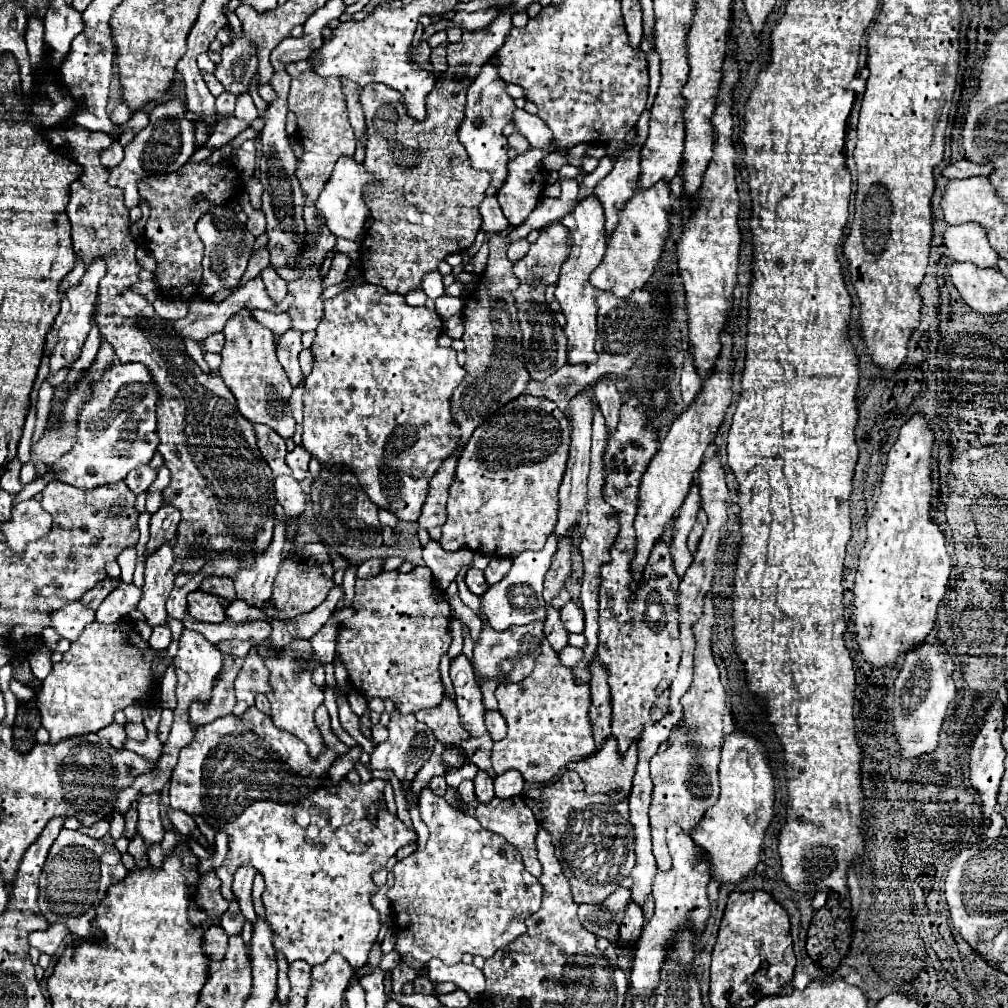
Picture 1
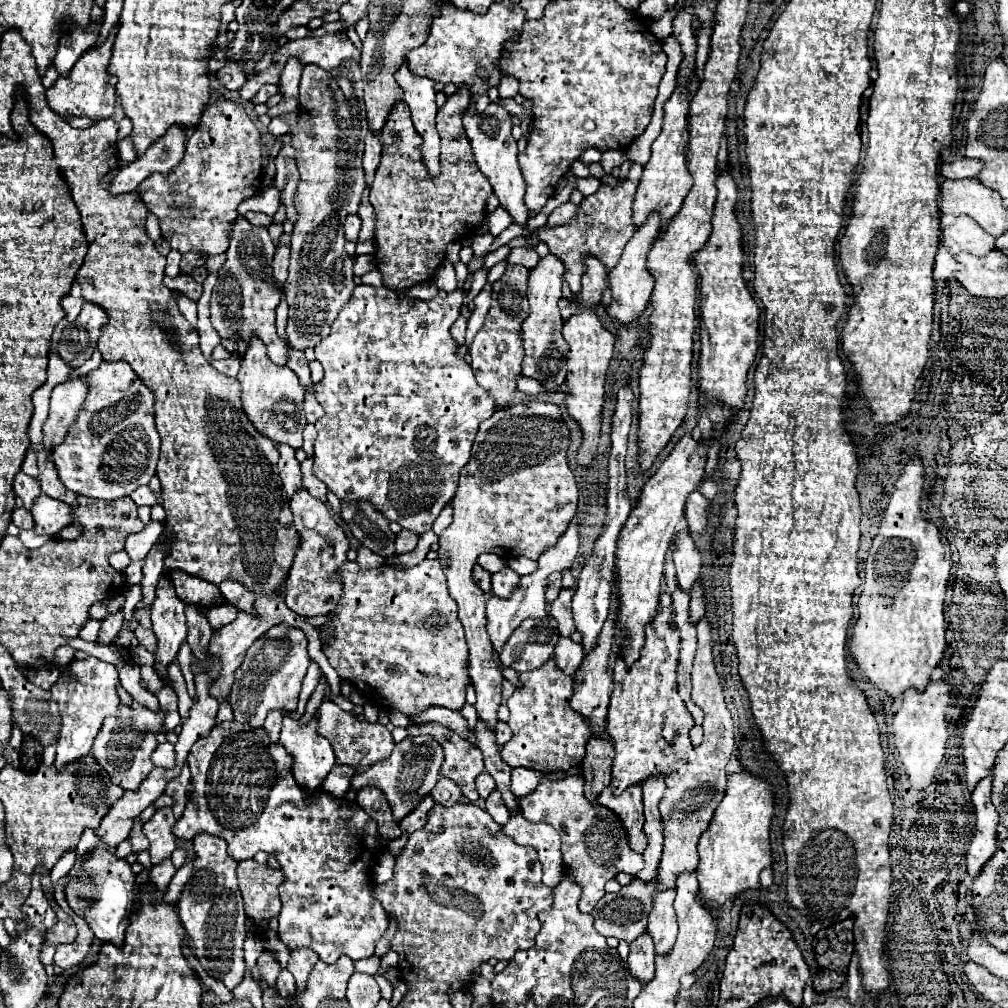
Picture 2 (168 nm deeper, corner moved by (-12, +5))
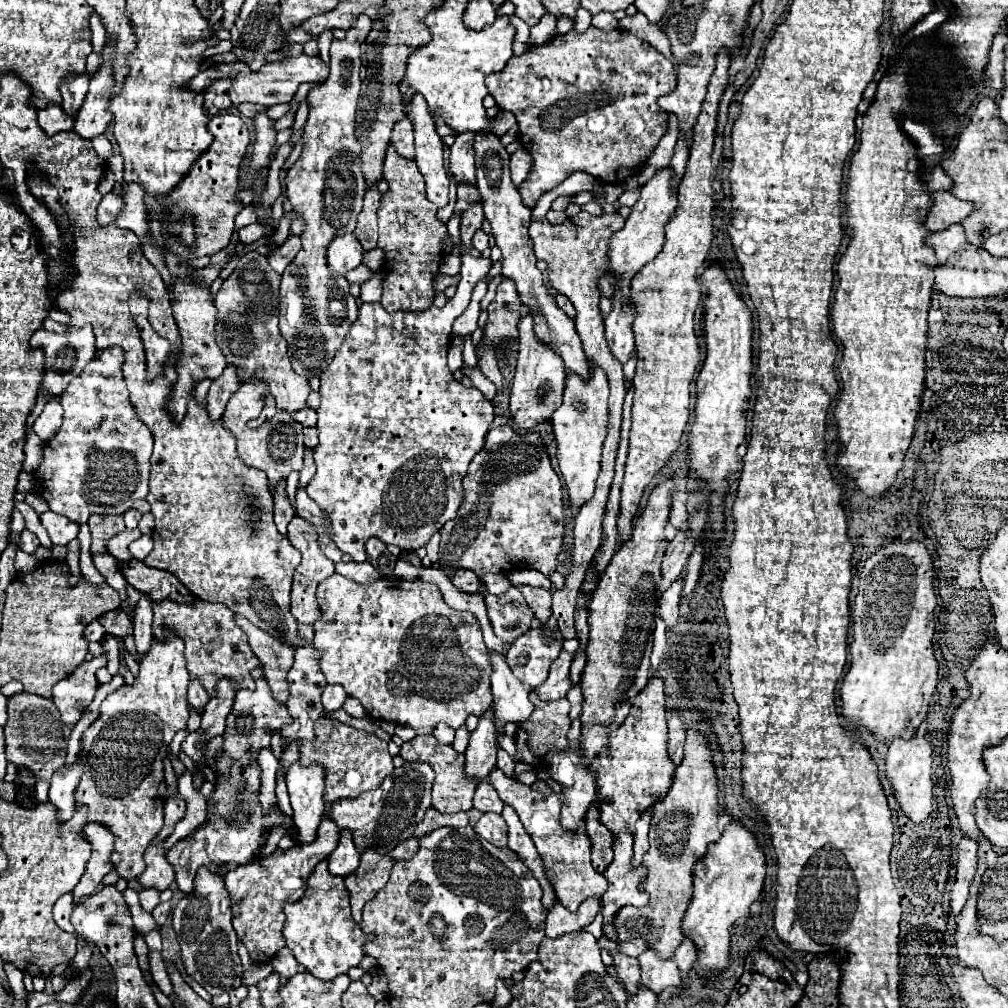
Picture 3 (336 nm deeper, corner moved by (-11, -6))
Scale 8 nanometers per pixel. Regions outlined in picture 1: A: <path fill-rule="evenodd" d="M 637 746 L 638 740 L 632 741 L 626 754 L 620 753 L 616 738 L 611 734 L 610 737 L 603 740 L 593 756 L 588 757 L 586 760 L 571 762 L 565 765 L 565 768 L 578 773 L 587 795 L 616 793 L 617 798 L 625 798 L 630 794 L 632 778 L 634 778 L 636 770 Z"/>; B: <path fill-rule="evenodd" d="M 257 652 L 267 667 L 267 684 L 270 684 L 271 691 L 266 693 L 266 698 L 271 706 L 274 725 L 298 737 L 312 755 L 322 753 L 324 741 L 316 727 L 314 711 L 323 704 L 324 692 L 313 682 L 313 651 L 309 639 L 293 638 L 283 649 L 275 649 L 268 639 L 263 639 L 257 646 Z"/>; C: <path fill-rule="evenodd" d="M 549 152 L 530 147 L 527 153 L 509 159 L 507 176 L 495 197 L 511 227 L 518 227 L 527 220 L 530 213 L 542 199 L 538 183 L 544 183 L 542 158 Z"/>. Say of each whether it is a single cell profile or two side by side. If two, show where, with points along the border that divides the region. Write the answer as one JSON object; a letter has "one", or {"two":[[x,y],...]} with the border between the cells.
{"A":"one","B":"one","C":"one"}

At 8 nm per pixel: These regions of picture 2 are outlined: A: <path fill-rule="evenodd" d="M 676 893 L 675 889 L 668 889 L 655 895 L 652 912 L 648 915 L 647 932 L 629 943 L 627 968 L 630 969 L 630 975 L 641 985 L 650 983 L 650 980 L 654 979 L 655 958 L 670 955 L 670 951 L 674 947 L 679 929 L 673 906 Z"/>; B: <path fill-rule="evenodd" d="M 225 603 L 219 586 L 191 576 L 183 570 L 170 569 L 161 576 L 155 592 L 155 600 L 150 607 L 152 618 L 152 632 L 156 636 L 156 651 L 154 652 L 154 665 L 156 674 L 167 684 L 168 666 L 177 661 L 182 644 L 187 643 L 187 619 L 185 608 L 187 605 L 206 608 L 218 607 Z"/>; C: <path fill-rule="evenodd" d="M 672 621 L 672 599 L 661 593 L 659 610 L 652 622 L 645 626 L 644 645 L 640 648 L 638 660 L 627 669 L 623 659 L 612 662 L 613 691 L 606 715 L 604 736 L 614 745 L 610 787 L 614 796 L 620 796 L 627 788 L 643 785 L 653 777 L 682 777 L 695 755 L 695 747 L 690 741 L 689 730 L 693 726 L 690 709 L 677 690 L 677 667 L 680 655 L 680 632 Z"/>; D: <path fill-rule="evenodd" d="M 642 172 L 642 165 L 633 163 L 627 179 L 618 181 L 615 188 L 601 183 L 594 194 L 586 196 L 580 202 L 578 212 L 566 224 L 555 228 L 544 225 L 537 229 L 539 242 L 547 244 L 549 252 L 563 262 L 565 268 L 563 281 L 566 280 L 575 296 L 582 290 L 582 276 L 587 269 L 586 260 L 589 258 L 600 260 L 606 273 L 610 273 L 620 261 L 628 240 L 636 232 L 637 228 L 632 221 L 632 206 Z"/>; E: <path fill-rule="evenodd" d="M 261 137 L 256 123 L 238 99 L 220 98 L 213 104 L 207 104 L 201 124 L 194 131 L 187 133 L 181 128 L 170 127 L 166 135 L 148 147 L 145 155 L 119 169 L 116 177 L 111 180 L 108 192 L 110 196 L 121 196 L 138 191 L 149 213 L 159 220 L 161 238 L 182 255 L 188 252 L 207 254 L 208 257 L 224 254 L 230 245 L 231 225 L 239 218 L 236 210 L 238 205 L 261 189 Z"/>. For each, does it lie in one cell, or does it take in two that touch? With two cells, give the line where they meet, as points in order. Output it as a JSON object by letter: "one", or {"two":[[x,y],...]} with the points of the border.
{"A":{"two":[[647,932],[653,944],[653,950],[657,955]]},"B":{"two":[[164,574],[173,587],[174,593],[187,604]]},"C":"one","D":"one","E":{"two":[[188,133],[181,160],[165,173],[155,172],[149,175],[139,185],[137,190]]}}

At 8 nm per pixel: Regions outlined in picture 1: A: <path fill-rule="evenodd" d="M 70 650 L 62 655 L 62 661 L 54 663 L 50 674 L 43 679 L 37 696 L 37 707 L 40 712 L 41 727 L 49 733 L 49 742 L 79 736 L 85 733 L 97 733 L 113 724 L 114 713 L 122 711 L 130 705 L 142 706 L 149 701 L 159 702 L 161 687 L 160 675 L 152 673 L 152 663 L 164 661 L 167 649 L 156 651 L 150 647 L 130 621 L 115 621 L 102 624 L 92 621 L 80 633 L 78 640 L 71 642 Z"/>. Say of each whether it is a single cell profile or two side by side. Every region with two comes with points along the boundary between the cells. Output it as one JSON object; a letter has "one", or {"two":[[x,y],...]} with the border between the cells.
{"A":"one"}

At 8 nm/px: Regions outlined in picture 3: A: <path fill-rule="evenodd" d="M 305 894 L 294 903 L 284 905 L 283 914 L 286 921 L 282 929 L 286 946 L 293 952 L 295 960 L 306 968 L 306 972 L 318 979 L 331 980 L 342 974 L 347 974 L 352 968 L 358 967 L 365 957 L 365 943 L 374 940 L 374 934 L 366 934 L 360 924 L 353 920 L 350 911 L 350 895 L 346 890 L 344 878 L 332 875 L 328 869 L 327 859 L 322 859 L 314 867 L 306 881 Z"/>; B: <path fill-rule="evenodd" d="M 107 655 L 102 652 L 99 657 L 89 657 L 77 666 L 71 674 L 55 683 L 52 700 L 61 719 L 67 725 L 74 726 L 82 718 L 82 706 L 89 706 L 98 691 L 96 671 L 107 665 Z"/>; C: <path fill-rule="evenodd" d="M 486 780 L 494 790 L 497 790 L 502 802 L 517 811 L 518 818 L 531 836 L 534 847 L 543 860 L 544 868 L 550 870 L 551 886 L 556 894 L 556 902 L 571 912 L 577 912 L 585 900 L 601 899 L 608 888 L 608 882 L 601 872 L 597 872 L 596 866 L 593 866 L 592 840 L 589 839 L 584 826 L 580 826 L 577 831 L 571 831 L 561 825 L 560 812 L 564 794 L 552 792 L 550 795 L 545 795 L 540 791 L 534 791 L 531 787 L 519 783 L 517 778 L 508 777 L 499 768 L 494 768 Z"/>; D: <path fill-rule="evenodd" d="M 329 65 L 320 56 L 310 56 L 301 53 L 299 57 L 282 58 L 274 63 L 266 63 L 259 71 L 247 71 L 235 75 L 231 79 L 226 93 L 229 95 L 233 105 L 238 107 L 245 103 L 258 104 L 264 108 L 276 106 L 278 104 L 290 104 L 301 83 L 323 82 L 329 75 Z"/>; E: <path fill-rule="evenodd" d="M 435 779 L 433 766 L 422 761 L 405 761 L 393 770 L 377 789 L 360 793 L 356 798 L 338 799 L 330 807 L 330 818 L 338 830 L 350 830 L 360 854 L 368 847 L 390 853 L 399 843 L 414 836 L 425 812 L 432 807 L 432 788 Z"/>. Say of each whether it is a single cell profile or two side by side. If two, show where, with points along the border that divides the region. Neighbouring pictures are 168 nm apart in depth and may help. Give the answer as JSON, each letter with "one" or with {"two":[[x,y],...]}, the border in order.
{"A":"one","B":"one","C":"one","D":"one","E":"one"}

